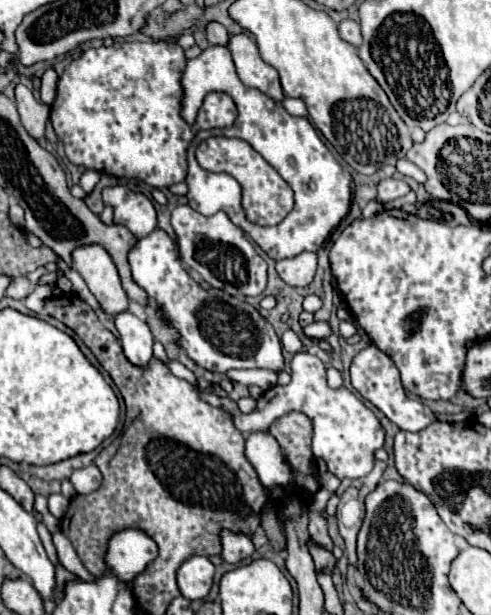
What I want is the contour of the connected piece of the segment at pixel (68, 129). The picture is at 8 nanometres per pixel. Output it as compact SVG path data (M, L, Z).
M117 41L112 46L90 48L58 80L58 94L50 110L56 136L64 144L68 160L76 166L92 168L116 178L136 178L154 188L168 188L186 178L186 150L196 130L230 128L237 116L236 104L228 94L212 92L204 98L196 124L186 124L180 114L182 72L186 66L184 50L170 41Z

